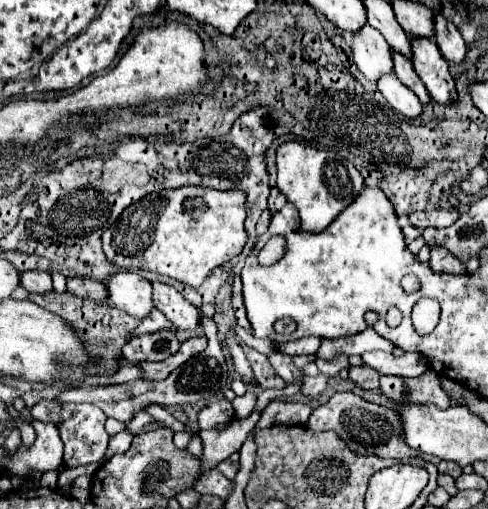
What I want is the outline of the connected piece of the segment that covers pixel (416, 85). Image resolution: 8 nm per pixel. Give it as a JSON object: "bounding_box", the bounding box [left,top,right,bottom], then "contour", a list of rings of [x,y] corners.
{"bounding_box":[391,50,431,104],"contour":[[[391,50],[391,56],[395,58],[395,74],[397,74],[397,78],[419,96],[421,104],[427,104],[431,100],[431,96],[429,96],[427,88],[423,86],[421,78],[415,74],[411,60],[403,58],[403,54],[397,54],[397,50]]]}

